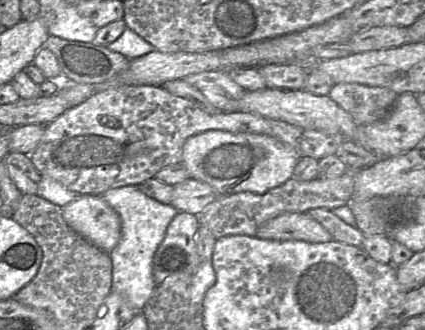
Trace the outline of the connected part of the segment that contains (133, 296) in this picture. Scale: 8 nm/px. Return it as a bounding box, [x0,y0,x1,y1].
[100,185,178,313]

